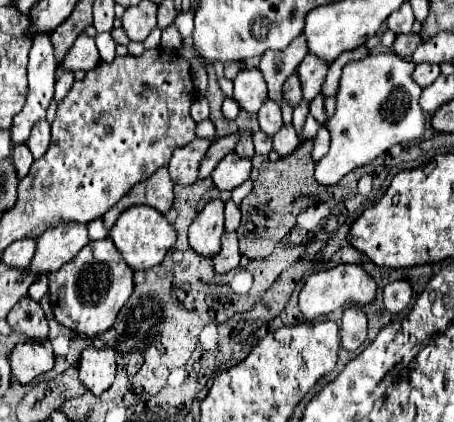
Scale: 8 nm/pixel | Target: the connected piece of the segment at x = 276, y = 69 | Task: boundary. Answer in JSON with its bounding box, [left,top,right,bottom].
[259,33,307,101]

